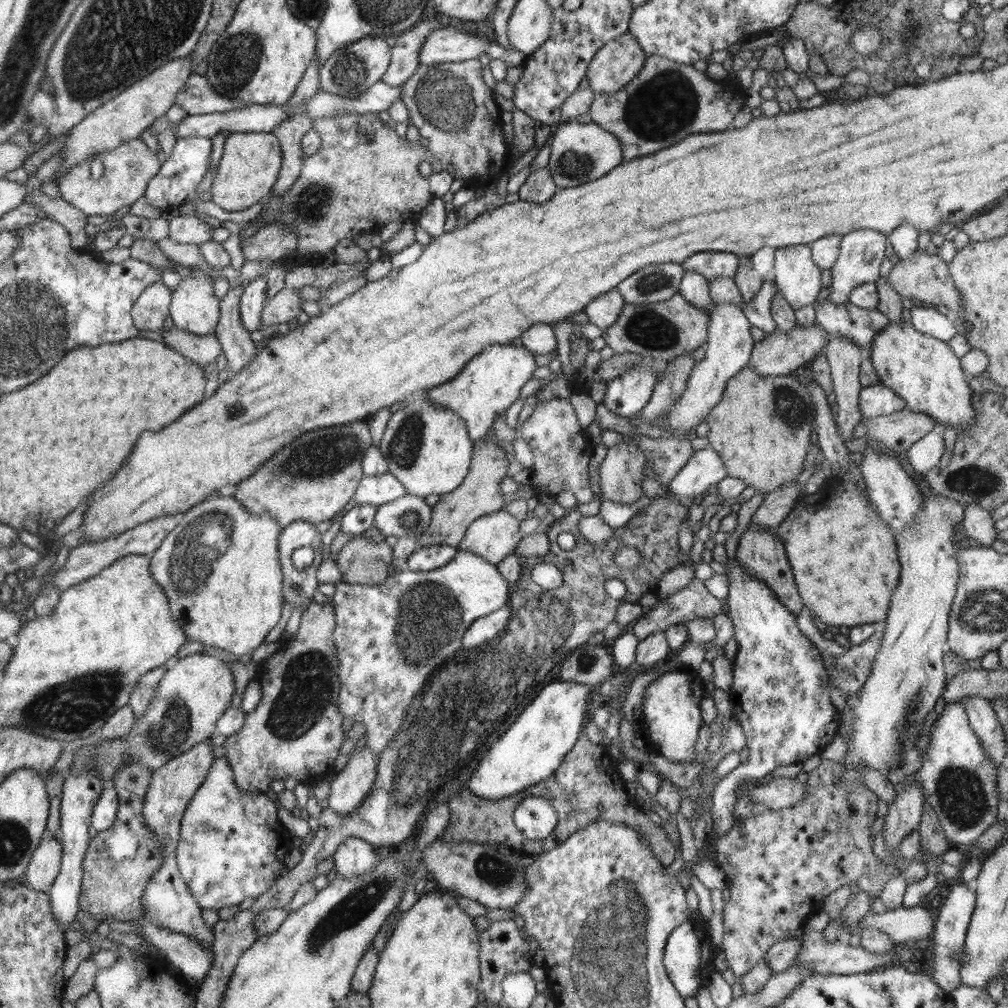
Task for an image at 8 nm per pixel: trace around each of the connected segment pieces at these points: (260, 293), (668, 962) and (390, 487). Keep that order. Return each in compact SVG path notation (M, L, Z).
M258 277L250 281L246 287L243 287L243 295L239 302L240 320L242 320L250 334L260 329L261 312L264 303L268 299L266 289L267 279L264 277Z
M689 920L674 928L666 942L663 962L668 979L683 998L698 997L701 980L707 972L706 968L714 964L716 955L717 950L711 944L710 936L706 937L704 932L696 930Z
M391 473L379 476L363 476L358 489L354 492L353 504L368 504L376 508L382 504L393 502L394 500L406 496L405 486L398 481Z

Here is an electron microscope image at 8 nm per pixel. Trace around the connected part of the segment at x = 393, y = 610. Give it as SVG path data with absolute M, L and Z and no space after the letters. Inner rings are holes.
M458 550L454 555L454 558L441 568L427 571L427 572L413 572L410 570L402 570L400 573L392 575L390 578L384 580L379 585L367 585L367 584L348 584L338 583L335 585L336 590L332 597L335 609L335 629L333 632L333 641L336 647L336 654L339 660L339 679L341 682L339 688L339 697L336 704L336 710L343 719L354 720L354 723L360 723L362 726L362 733L368 735L366 747L370 748L374 752L375 756L379 754L395 739L400 727L403 727L406 716L408 716L408 708L413 698L417 695L418 691L425 686L426 678L428 674L438 668L440 664L447 662L449 658L452 658L458 649L462 648L462 639L465 630L476 619L481 619L482 616L489 615L491 612L497 611L498 608L508 605L509 593L513 589L504 578L500 575L500 572L496 570L497 566L492 566L490 562L486 562L481 556L478 556L475 552Z

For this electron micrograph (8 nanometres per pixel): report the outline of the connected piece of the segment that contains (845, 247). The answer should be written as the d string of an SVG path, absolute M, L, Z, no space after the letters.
M871 229L854 230L842 236L838 258L831 268L833 282L829 299L835 305L848 302L850 292L859 284L875 283L880 278L880 264L887 245L887 236Z

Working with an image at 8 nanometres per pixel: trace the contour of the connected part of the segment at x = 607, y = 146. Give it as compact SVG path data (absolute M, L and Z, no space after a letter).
M574 121L560 122L553 127L550 136L551 155L547 167L550 174L560 188L572 188L590 183L612 170L623 160L620 141L598 124L580 123Z

